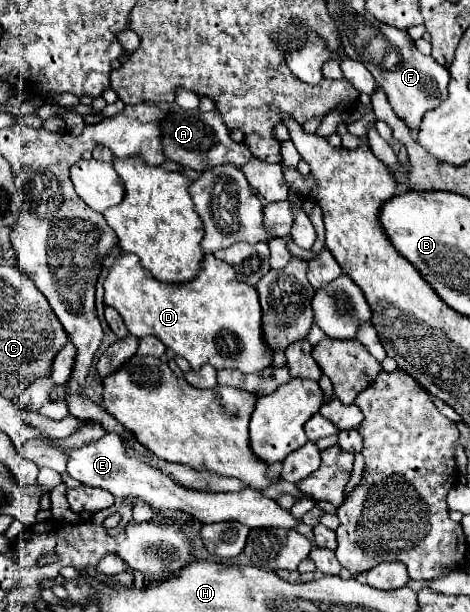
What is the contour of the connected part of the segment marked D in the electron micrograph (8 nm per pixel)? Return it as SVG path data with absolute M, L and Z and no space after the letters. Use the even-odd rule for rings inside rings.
M121 253L105 283L105 305L117 309L129 329L135 337L155 335L165 343L165 347L173 349L177 355L185 357L191 363L191 369L201 369L201 365L209 363L215 369L239 369L243 373L255 373L271 365L271 351L267 349L263 335L261 335L261 307L255 287L241 283L235 277L235 271L225 261L219 261L215 255L205 255L201 271L195 275L195 279L187 283L163 283L157 281L147 269L141 267L137 255Z

